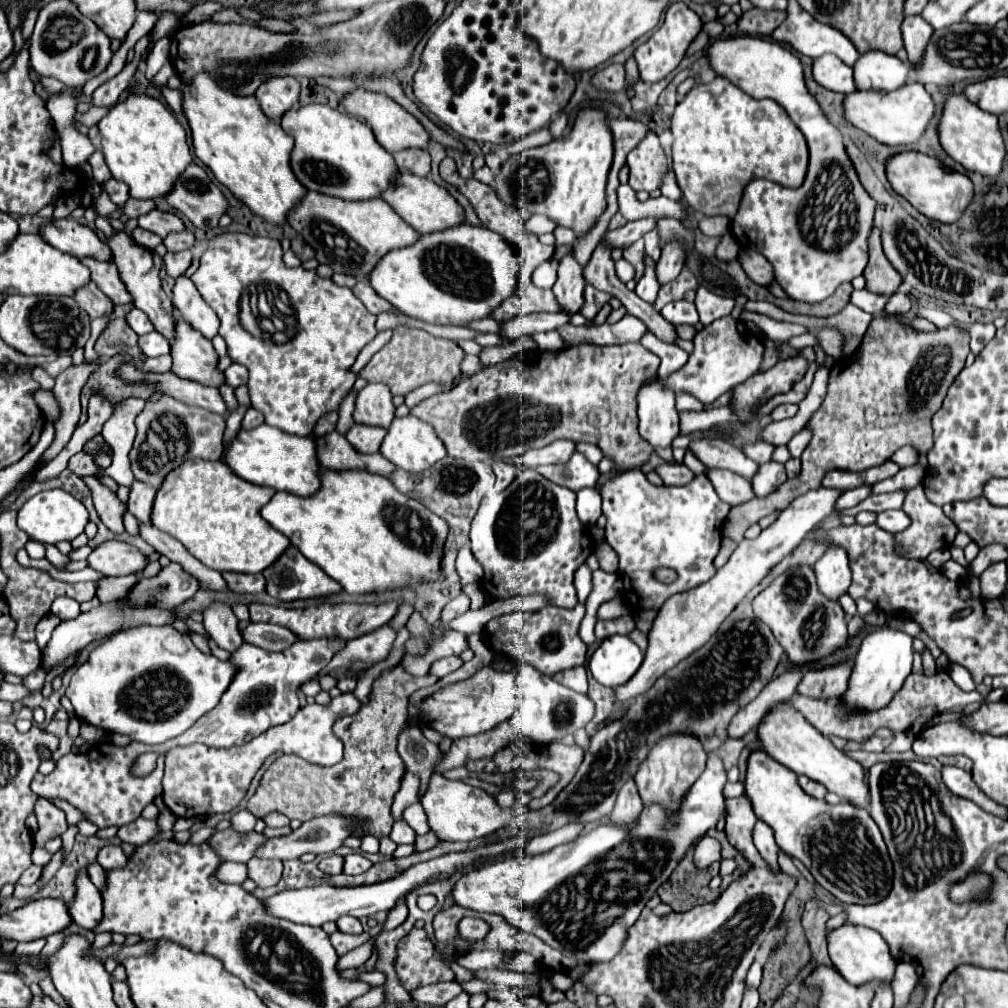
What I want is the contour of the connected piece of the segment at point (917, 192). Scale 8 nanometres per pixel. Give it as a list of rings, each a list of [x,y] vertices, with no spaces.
[[[903,151],[891,155],[885,161],[885,173],[893,191],[907,199],[919,213],[923,213],[931,221],[955,223],[973,199],[973,183],[967,175],[961,175],[919,151]]]

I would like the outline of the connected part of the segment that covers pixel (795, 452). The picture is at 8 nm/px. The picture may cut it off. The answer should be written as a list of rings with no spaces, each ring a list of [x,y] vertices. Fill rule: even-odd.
[[[803,429],[801,433],[797,433],[797,435],[787,443],[787,449],[789,449],[791,457],[799,459],[801,453],[805,451],[805,447],[809,445],[809,441],[811,441],[811,433],[809,433],[809,429]]]

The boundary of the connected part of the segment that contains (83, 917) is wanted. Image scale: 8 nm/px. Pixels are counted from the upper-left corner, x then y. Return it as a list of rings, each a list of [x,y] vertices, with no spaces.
[[[87,869],[77,873],[77,885],[75,885],[75,899],[69,905],[69,913],[73,923],[77,923],[83,929],[93,929],[103,915],[103,901],[99,889],[89,881]]]

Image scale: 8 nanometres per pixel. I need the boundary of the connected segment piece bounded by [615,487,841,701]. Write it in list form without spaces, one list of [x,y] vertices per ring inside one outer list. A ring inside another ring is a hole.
[[[817,487],[815,491],[803,493],[801,497],[793,499],[789,503],[789,507],[779,515],[779,519],[773,525],[769,525],[767,529],[763,529],[759,537],[743,539],[737,545],[737,549],[733,551],[727,565],[723,565],[713,579],[709,579],[707,583],[703,583],[695,589],[669,597],[655,617],[653,629],[649,633],[647,655],[645,655],[641,669],[635,673],[635,677],[631,677],[629,683],[615,689],[615,701],[627,701],[639,693],[645,693],[657,681],[657,677],[661,677],[671,667],[675,667],[681,659],[685,659],[689,653],[693,653],[695,649],[705,645],[705,641],[709,641],[709,637],[719,629],[719,625],[727,619],[727,615],[737,607],[737,603],[783,557],[787,557],[805,539],[809,529],[817,527],[825,517],[829,517],[835,511],[833,501],[837,501],[837,497],[841,497],[841,493],[837,493],[837,489],[829,489],[829,487]]]

